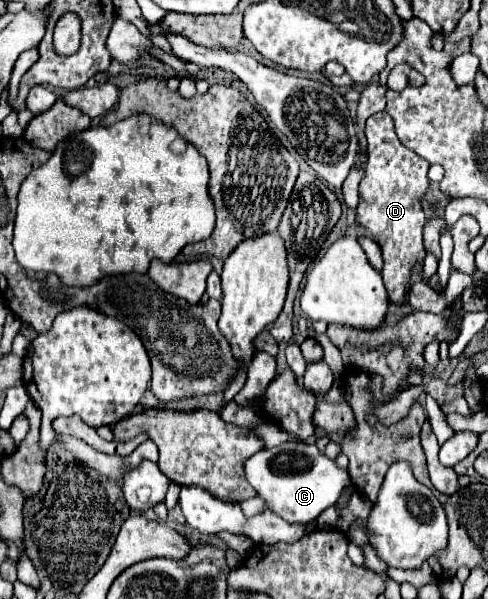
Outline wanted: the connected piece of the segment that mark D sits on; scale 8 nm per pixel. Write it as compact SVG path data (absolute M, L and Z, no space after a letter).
M383 111L375 113L365 123L369 161L365 177L359 183L359 205L357 205L357 225L367 229L383 249L383 281L393 305L403 305L409 291L413 269L423 263L423 225L425 213L421 201L429 189L429 163L417 153L411 153L403 143L399 143L393 129L393 119Z

